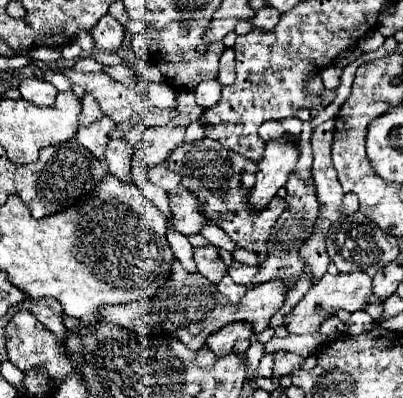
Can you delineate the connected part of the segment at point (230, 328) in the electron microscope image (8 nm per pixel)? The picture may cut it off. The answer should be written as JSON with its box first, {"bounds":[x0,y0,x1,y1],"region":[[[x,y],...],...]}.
{"bounds":[207,323,251,357],"region":[[[231,323],[227,327],[223,327],[223,331],[217,331],[215,335],[211,335],[211,339],[207,339],[207,347],[217,355],[217,357],[225,357],[227,353],[231,353],[233,345],[237,339],[249,339],[251,337],[251,327],[247,327],[247,323]]]}

